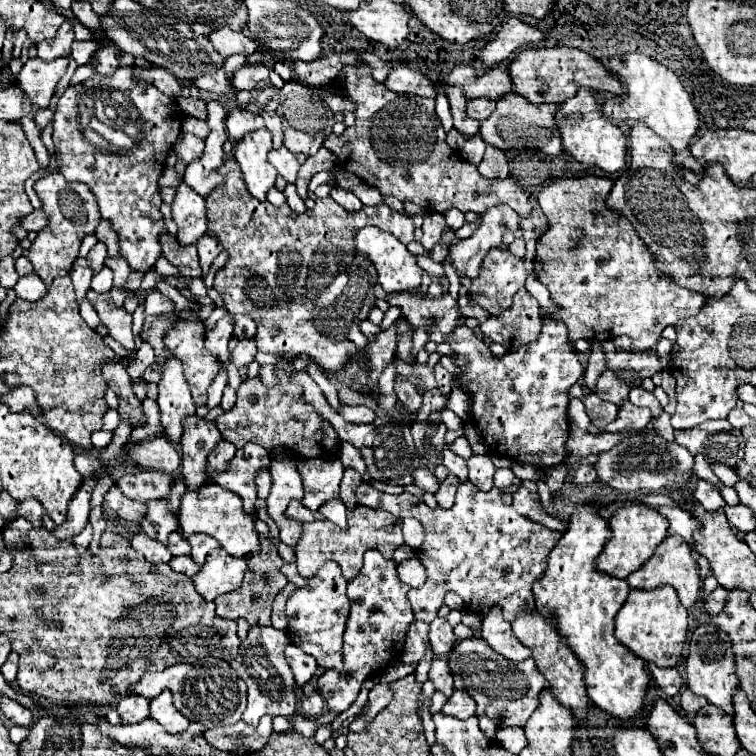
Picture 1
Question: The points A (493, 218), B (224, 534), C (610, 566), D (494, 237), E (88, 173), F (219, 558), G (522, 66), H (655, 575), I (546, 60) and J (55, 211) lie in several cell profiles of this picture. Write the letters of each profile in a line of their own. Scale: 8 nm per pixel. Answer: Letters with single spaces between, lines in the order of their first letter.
A D
B
C
E
F
G I
H
J

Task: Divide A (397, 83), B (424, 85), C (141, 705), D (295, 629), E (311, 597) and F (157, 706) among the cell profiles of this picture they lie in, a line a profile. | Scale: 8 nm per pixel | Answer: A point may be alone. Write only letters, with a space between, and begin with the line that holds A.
A B
C
D E
F

